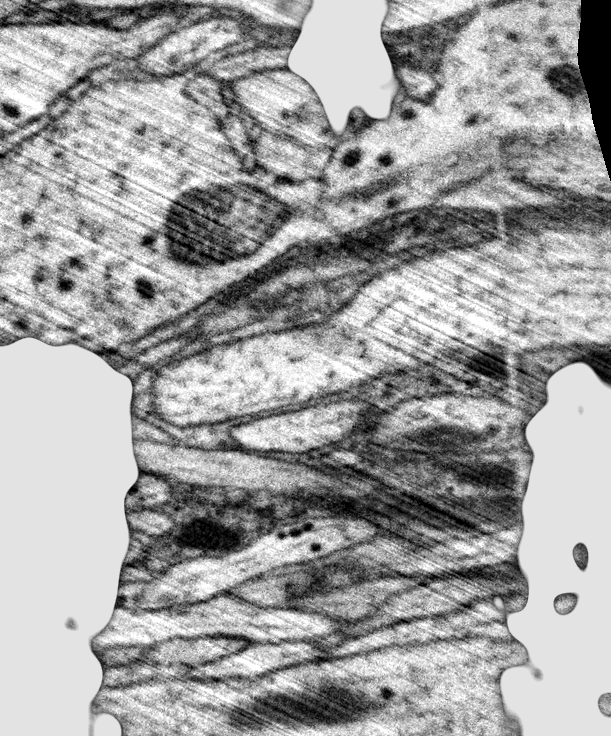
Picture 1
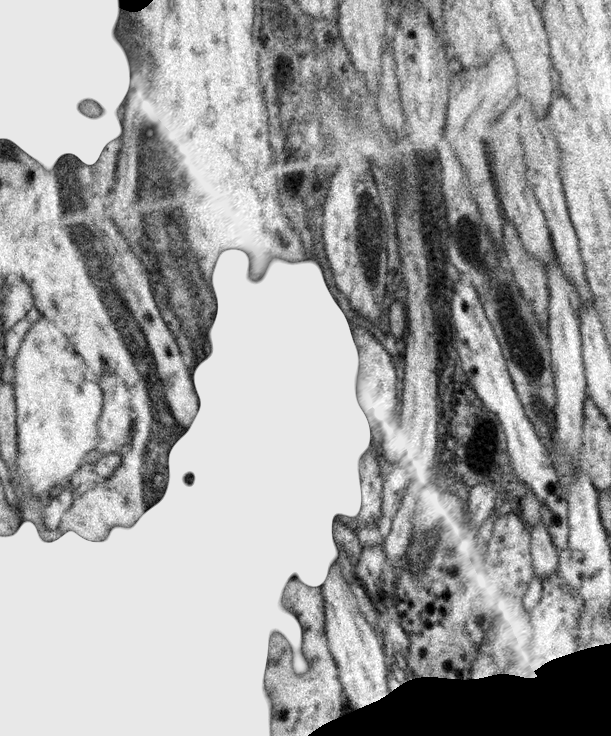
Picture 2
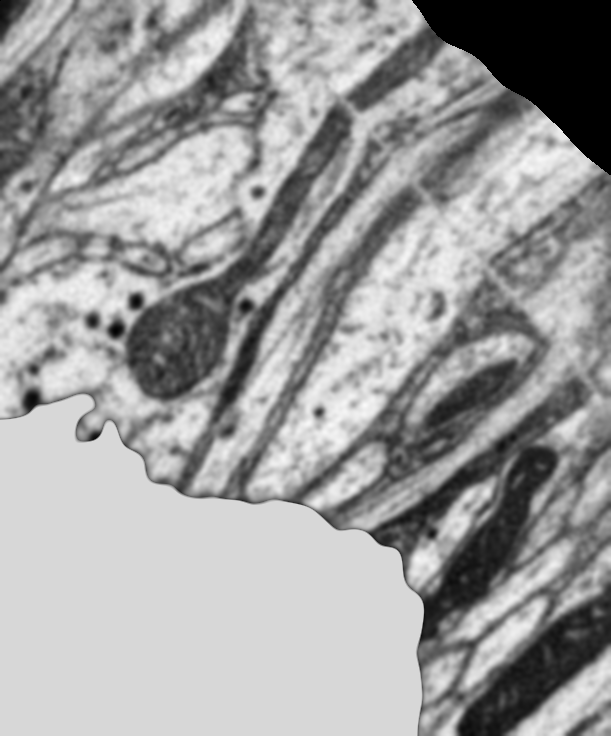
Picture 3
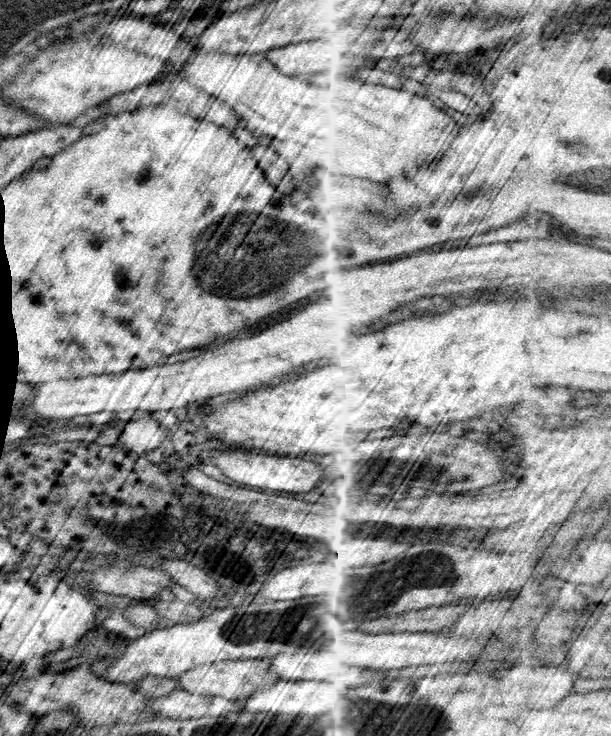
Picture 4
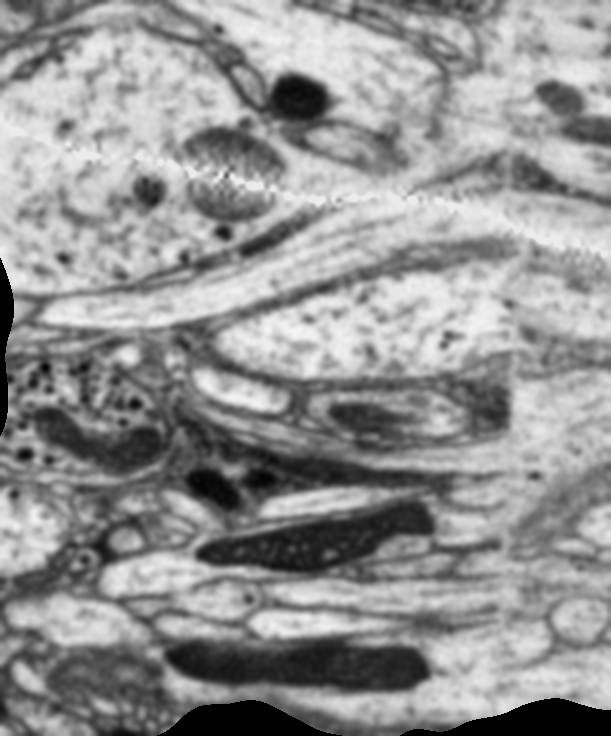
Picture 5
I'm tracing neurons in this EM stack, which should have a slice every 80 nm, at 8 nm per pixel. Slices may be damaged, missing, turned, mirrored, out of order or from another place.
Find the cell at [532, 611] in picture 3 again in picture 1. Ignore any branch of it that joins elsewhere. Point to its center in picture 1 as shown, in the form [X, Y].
[257, 660]

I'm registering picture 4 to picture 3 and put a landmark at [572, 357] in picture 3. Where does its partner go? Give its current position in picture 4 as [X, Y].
[532, 512]

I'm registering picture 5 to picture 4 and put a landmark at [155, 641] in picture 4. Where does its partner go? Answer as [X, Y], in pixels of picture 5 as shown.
[134, 558]

